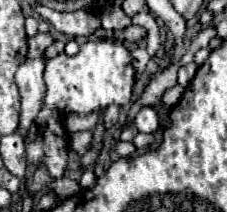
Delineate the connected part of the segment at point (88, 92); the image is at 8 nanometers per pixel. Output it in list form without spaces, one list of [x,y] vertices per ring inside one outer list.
[[[90,40],[86,42],[76,56],[58,54],[56,58],[46,62],[44,82],[46,82],[46,98],[44,106],[34,122],[34,134],[26,138],[26,154],[28,162],[36,164],[44,160],[48,166],[50,178],[62,178],[66,170],[68,158],[68,134],[64,130],[64,116],[68,112],[76,112],[80,116],[90,114],[94,110],[104,110],[108,104],[124,106],[130,102],[132,86],[134,86],[134,58],[132,52],[114,40]]]

